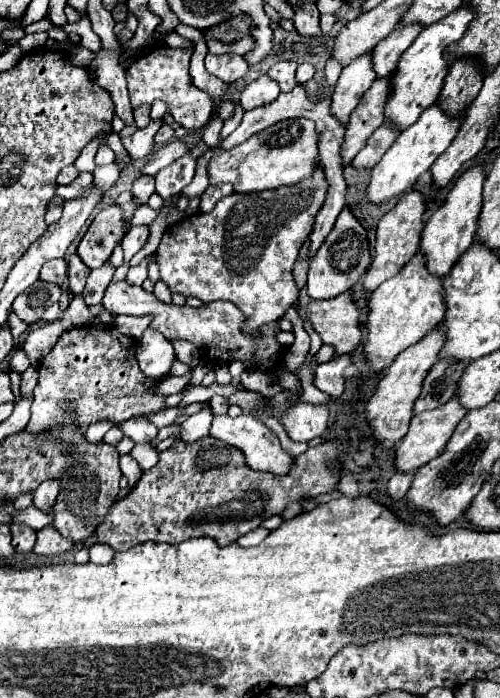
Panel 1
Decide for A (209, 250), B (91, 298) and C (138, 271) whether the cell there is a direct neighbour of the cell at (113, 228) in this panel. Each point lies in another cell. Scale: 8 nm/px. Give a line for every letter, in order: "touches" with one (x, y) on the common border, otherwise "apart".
A: apart
B: touches (99, 266)
C: apart

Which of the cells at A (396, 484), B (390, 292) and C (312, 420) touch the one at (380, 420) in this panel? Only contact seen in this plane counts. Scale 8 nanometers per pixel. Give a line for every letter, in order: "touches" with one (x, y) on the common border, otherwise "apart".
A: apart
B: touches (412, 345)
C: apart

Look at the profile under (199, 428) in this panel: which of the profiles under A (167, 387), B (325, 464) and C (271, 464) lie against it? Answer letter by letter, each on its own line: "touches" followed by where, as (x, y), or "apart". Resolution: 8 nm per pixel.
A: apart
B: touches (193, 440)
C: touches (210, 425)

